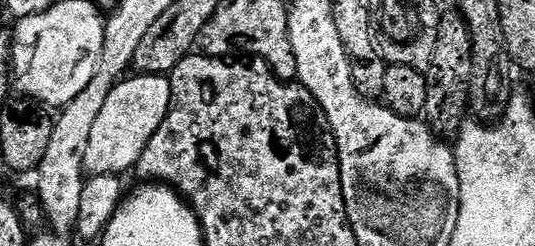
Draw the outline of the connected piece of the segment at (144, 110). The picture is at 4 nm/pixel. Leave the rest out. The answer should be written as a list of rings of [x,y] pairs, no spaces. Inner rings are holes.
[[[136,74],[130,77],[113,88],[92,126],[83,158],[83,171],[89,177],[111,177],[124,174],[128,169],[131,171],[167,115],[171,102],[169,79],[165,75]]]

